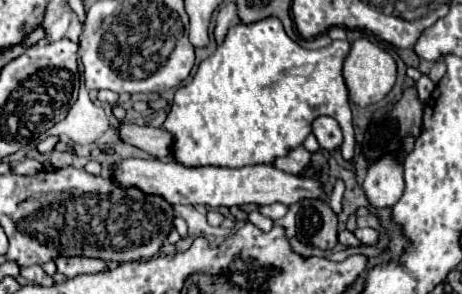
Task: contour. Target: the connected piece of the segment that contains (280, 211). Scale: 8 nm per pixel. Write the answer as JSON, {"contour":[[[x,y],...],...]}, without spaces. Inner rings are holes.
{"contour":[[[272,203],[272,205],[266,205],[266,207],[260,207],[260,213],[276,221],[276,219],[280,219],[288,213],[288,207],[282,205],[282,203]]]}

